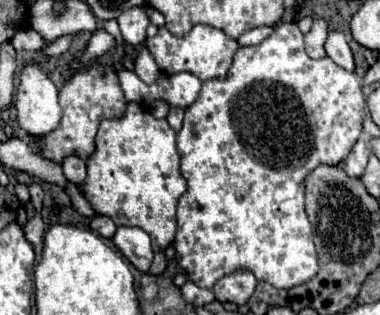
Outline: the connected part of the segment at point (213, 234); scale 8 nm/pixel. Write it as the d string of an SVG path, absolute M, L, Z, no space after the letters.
M296 22L278 24L272 36L268 36L262 44L238 48L236 56L232 60L232 68L228 70L228 76L224 80L212 78L202 82L202 90L198 100L186 108L182 130L176 136L178 152L182 156L182 174L188 182L188 190L178 202L178 232L174 240L176 248L176 262L180 268L184 268L188 280L192 280L200 288L212 288L220 278L234 274L238 270L248 270L256 276L256 280L264 280L272 284L274 288L294 288L296 284L304 284L318 272L318 258L316 248L312 242L312 228L308 222L308 216L304 212L304 178L318 166L318 164L338 164L348 156L352 150L352 144L362 134L362 120L364 120L364 96L362 96L362 84L356 78L356 74L340 68L332 58L326 60L312 60L304 50L304 34L298 30Z

